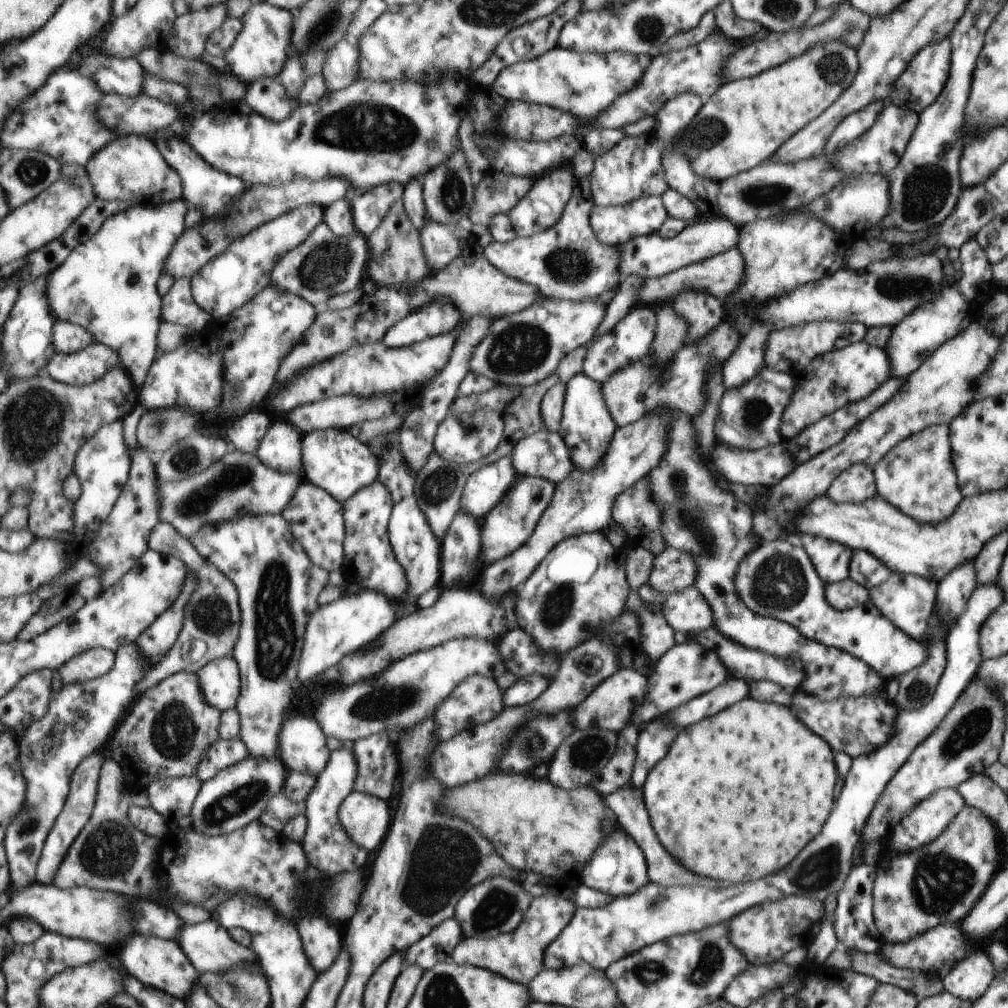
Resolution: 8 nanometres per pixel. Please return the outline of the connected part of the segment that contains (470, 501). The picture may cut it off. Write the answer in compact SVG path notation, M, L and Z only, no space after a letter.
M510 456L490 463L480 463L480 468L467 478L459 511L470 514L480 522L517 478Z

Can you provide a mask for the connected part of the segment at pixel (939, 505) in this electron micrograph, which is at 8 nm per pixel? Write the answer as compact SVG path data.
M948 425L929 426L929 430L901 442L897 450L888 453L889 458L886 455L880 461L881 464L875 464L876 496L909 514L909 518L917 518L917 522L936 523L948 517L960 504L962 496L951 462L947 430Z

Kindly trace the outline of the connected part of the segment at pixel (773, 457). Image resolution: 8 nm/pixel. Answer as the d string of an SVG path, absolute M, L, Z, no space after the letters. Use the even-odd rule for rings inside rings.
M716 442L712 447L711 467L717 470L717 474L723 474L725 480L743 486L775 486L783 476L787 476L793 470L793 458L787 450L783 450L780 442L765 449L757 449L751 454L747 450L748 447L733 452L733 449L727 450L727 447L722 447Z

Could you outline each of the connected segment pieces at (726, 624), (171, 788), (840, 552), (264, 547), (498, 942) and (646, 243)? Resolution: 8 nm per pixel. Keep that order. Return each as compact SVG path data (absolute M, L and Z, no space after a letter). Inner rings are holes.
M667 407L657 409L670 414L670 438L665 456L647 476L650 493L661 510L660 531L666 548L691 552L697 560L697 566L701 566L701 572L694 579L693 586L711 604L713 628L744 648L763 651L777 658L798 659L804 677L797 690L816 699L827 702L845 697L883 695L887 681L861 659L847 651L806 639L800 631L786 622L756 615L741 602L732 580L735 577L735 566L739 566L741 558L753 549L751 510L745 504L735 502L731 494L719 490L713 484L709 468L698 456L690 418Z
M198 774L157 780L147 787L150 804L169 824L192 814L204 781Z
M801 533L795 541L807 554L809 562L824 585L848 578L849 547L829 539Z
M246 515L239 521L221 525L210 523L191 542L209 562L236 584L240 594L242 625L240 640L233 653L242 674L242 691L237 706L242 720L240 737L245 741L251 756L277 757L283 720L286 720L285 714L289 710L300 669L299 660L304 649L306 630L309 621L320 608L319 596L329 582L329 571L312 561L305 547L294 538L291 526L283 515Z
M554 895L532 897L532 902L524 914L523 920L511 932L501 933L491 938L463 937L463 940L452 950L453 962L471 965L493 971L510 981L527 985L541 969L545 950L557 936L561 929L572 920L576 910L575 904Z
M723 216L715 217L700 222L689 222L685 228L672 238L661 238L657 232L633 237L627 242L615 246L618 256L617 270L621 278L637 275L643 279L663 276L667 272L673 272L681 266L687 266L691 262L709 258L713 254L719 254L723 250L729 250L735 246L737 240L737 226ZM659 272L659 274L657 274Z

